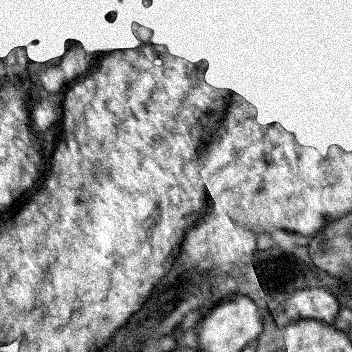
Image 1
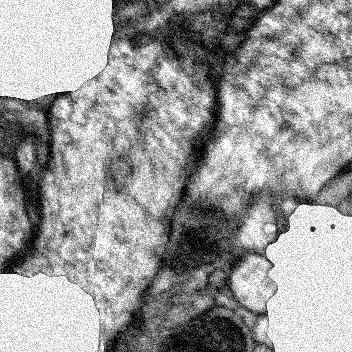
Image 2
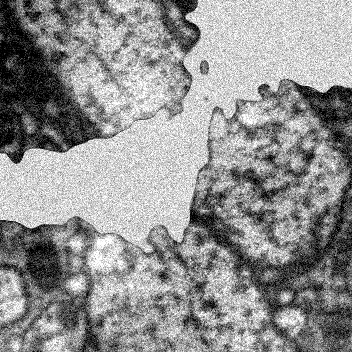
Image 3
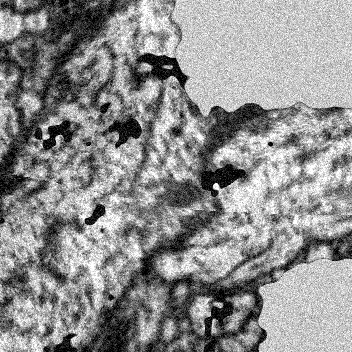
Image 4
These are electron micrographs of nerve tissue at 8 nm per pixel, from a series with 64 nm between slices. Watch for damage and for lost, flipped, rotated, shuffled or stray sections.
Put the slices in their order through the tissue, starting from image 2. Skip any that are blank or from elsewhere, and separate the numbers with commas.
2, 1, 3, 4

